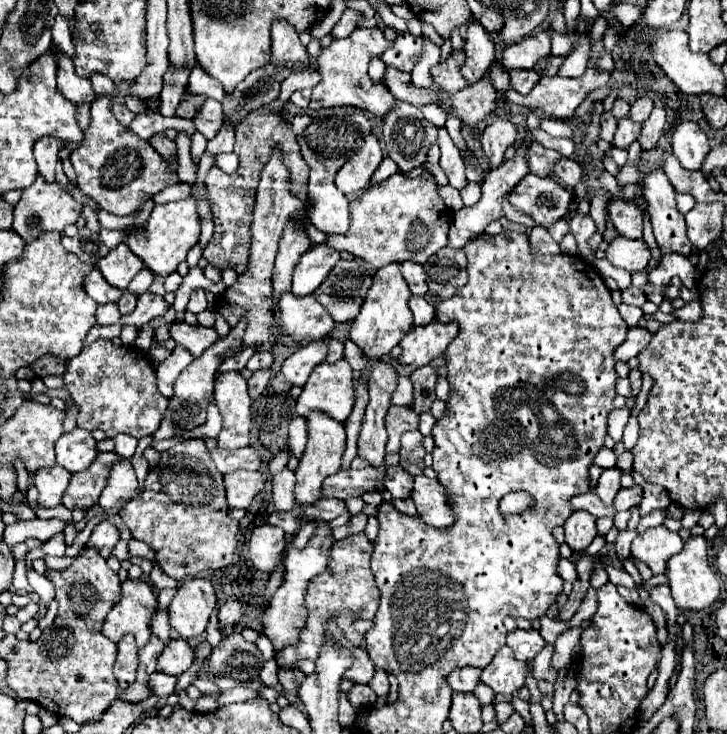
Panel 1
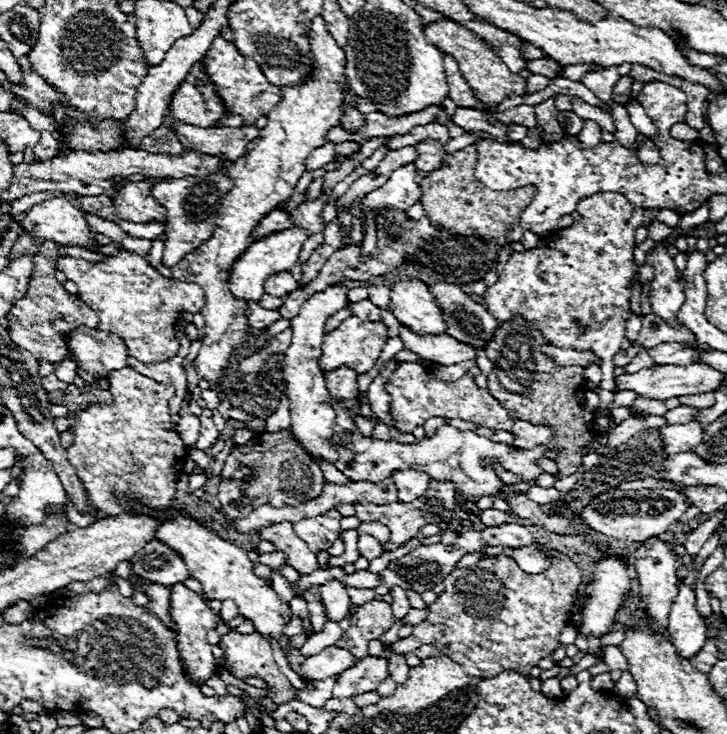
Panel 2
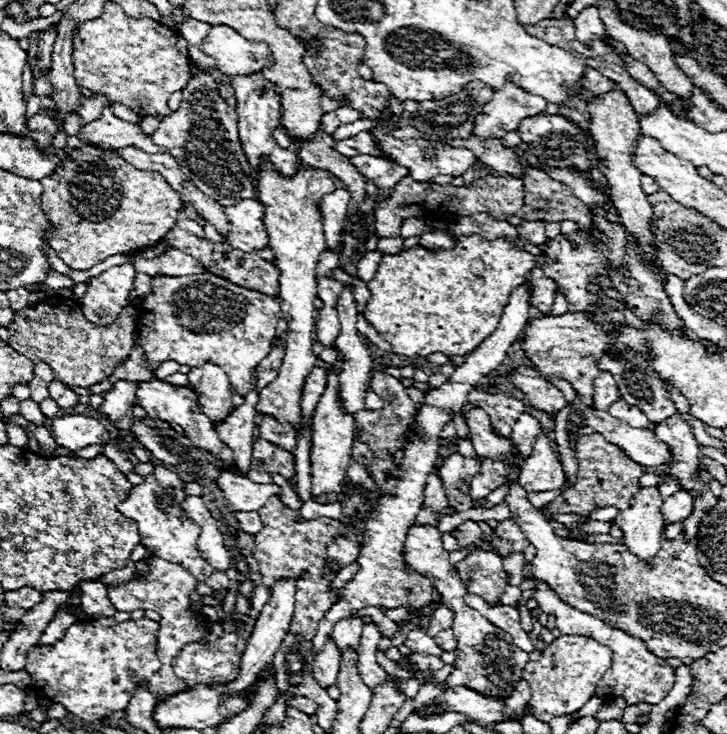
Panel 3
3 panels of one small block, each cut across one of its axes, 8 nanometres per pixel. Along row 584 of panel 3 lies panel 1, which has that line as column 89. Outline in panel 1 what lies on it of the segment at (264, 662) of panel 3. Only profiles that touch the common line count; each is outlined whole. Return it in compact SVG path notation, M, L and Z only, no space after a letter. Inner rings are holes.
M94 268L94 270L84 278L82 288L84 288L84 290L86 290L86 294L88 294L92 300L96 300L98 304L118 302L118 300L120 300L120 296L122 296L122 290L118 290L118 288L110 286L110 284L102 278L100 270L96 270L96 268Z

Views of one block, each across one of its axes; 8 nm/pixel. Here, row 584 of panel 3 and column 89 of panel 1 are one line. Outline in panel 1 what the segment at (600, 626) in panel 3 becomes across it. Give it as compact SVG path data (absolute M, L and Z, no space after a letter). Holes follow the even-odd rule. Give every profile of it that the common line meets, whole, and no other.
M106 520L106 522L102 522L100 526L96 526L96 528L92 530L92 536L88 538L86 546L88 546L88 548L96 548L102 558L108 558L108 556L112 554L114 546L118 544L118 540L120 540L120 534L118 534L116 526L112 526L112 524Z

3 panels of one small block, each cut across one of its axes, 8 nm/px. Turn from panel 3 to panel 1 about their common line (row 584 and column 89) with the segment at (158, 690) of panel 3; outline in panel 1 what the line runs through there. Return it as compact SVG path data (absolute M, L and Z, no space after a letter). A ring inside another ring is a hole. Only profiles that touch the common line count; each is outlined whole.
M104 94L90 106L90 126L84 130L84 140L70 154L70 162L78 176L78 188L98 202L98 206L114 216L134 214L146 200L154 198L166 186L178 184L180 178L170 170L164 158L150 146L148 140L128 132L112 114L114 94Z

